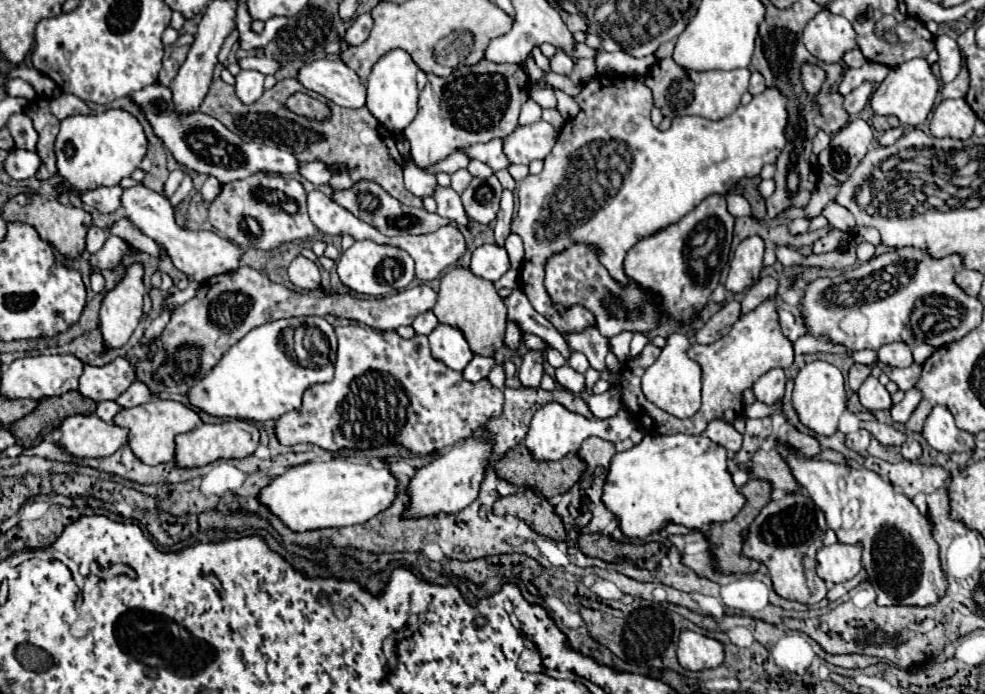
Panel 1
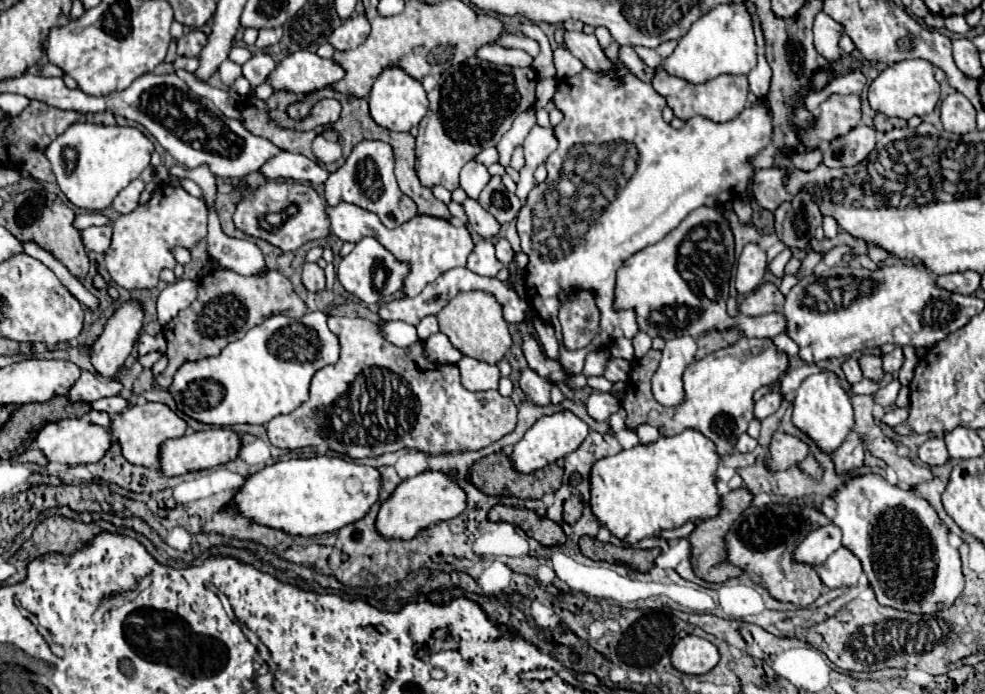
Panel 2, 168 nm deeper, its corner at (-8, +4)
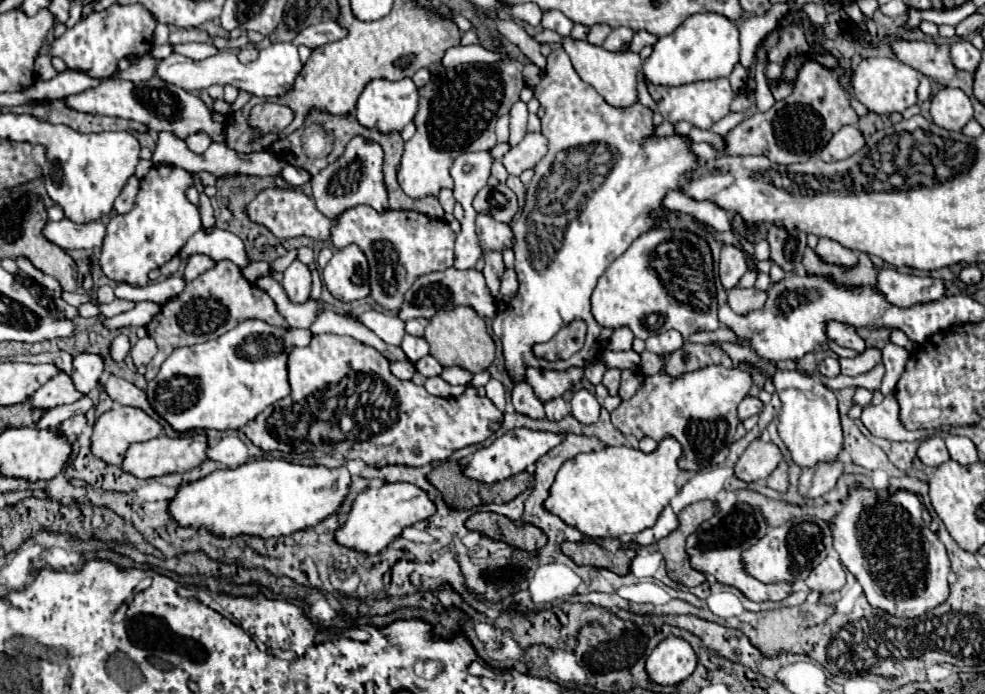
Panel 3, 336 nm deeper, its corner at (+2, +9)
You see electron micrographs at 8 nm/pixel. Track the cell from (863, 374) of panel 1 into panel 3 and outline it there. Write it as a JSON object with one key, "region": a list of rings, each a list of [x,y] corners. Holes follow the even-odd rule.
{"region":[[[827,356],[821,364],[819,364],[819,372],[827,378],[835,378],[841,374],[841,366],[839,366],[839,360],[835,356]]]}

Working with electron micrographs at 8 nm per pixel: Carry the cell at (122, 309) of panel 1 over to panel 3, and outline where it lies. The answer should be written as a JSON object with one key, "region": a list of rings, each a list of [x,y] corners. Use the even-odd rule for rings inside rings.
{"region":[[[81,352],[73,360],[73,384],[77,384],[77,390],[87,394],[99,384],[99,378],[103,374],[103,358],[101,354],[93,352]]]}

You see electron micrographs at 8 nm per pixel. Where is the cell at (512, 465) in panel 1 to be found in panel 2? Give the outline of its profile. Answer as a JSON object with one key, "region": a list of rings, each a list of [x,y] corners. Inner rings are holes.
{"region":[[[493,453],[493,455],[487,455],[487,457],[481,457],[479,461],[475,461],[471,467],[469,467],[469,481],[483,493],[491,495],[491,497],[501,497],[501,495],[511,495],[511,497],[521,497],[521,499],[541,499],[543,493],[555,493],[561,485],[561,477],[563,477],[563,467],[561,463],[551,463],[547,465],[545,469],[539,469],[535,473],[529,473],[529,475],[521,475],[513,469],[511,465],[511,459],[505,457],[505,455],[499,455],[499,453]]]}

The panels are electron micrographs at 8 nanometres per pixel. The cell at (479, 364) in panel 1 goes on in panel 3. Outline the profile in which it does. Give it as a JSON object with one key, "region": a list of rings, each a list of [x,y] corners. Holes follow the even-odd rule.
{"region":[[[447,366],[447,368],[443,370],[441,378],[443,378],[445,382],[449,382],[449,384],[455,386],[455,384],[469,384],[469,382],[473,380],[473,374],[471,374],[469,370],[461,368],[461,366]]]}

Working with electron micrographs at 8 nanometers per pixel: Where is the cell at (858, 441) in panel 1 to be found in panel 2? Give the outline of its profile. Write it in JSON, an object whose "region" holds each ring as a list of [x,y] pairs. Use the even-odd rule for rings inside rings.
{"region":[[[847,439],[835,453],[833,453],[833,465],[839,475],[845,475],[857,467],[863,465],[863,443],[859,439]]]}

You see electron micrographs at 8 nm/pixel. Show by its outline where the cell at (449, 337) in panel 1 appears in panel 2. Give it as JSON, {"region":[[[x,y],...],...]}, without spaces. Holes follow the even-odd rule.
{"region":[[[435,333],[431,335],[425,343],[423,343],[423,353],[429,361],[441,363],[441,365],[453,365],[457,363],[463,355],[451,345],[451,341],[443,335],[443,333]]]}

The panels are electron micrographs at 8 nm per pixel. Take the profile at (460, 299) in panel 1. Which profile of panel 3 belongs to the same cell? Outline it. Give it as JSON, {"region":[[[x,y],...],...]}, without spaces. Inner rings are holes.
{"region":[[[471,306],[439,310],[425,328],[425,340],[431,346],[431,356],[439,360],[441,366],[461,366],[477,374],[481,370],[487,370],[495,358],[495,342],[487,332],[487,324]]]}

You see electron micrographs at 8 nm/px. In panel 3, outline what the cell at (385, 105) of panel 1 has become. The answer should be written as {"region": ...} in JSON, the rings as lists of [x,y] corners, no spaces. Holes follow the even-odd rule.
{"region":[[[403,78],[403,80],[371,80],[365,90],[361,92],[359,100],[357,100],[357,108],[355,108],[355,116],[357,120],[371,128],[371,130],[379,130],[379,132],[393,132],[393,130],[403,130],[403,126],[407,126],[415,112],[417,112],[417,102],[419,102],[419,94],[417,94],[417,86],[413,84],[411,78]]]}

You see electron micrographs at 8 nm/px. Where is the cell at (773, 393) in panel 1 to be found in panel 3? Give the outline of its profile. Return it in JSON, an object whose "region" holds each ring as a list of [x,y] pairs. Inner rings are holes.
{"region":[[[747,396],[747,398],[743,398],[743,402],[739,404],[739,418],[745,420],[745,418],[749,418],[749,416],[753,416],[753,414],[761,414],[761,410],[763,410],[763,402],[761,402],[759,398]]]}

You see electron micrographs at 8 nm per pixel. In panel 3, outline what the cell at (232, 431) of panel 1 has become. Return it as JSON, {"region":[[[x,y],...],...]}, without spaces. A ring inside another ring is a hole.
{"region":[[[189,434],[189,436],[179,436],[179,438],[157,436],[147,442],[131,444],[123,460],[123,468],[125,472],[137,478],[155,478],[155,476],[163,476],[171,472],[187,472],[207,460],[207,448],[209,448],[209,442],[205,434]]]}

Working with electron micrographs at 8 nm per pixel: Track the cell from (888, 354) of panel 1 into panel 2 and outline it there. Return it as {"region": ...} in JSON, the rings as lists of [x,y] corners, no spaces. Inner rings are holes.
{"region":[[[895,347],[895,351],[883,355],[883,371],[885,373],[897,373],[903,365],[903,351],[901,347]]]}

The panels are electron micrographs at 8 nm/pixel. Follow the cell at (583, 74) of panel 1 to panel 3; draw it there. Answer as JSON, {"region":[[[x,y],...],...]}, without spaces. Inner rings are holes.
{"region":[[[613,28],[611,34],[607,36],[603,48],[605,48],[605,50],[611,50],[611,52],[629,50],[631,38],[633,38],[633,30],[631,30],[631,28]]]}

